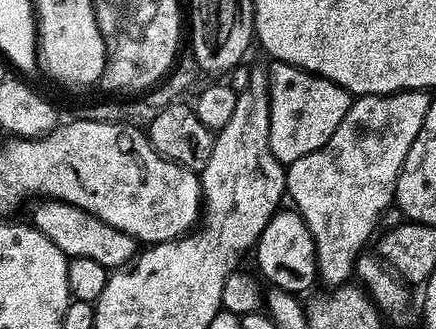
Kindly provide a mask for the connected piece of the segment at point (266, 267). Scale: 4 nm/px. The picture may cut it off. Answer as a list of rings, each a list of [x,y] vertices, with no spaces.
[[[281,208],[272,215],[272,219],[262,228],[262,236],[254,247],[256,266],[264,273],[263,281],[275,289],[284,290],[288,294],[303,295],[303,290],[311,288],[318,282],[318,259],[316,245],[312,239],[310,228],[304,217],[292,208]]]

